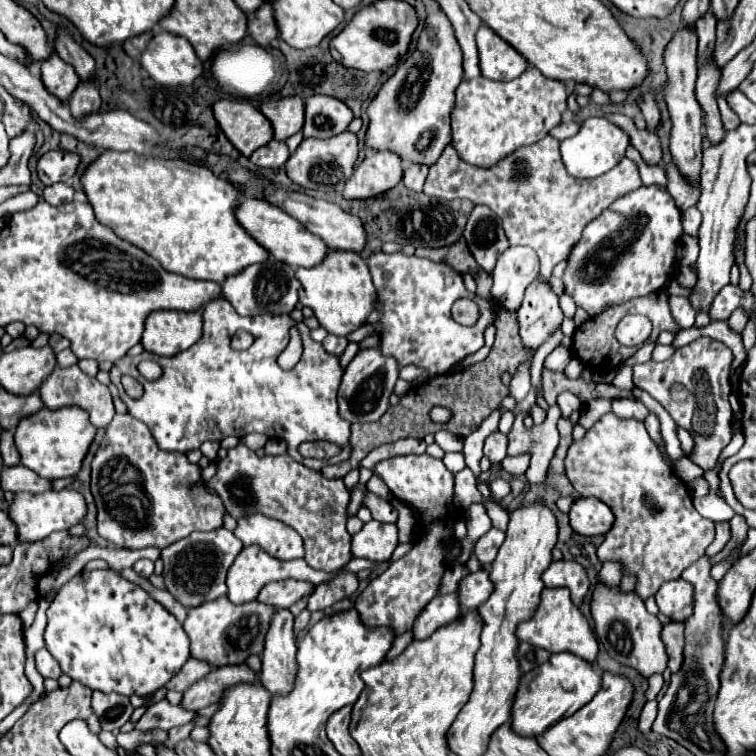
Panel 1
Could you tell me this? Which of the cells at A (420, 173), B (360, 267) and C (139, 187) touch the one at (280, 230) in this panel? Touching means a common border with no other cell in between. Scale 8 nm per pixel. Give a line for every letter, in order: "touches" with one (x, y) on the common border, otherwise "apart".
A: apart
B: touches (315, 265)
C: touches (247, 229)

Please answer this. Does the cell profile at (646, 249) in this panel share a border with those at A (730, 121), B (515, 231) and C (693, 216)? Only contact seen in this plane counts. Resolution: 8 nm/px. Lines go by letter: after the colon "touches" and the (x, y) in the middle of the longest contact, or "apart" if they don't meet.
A: apart
B: touches (596, 217)
C: touches (681, 222)

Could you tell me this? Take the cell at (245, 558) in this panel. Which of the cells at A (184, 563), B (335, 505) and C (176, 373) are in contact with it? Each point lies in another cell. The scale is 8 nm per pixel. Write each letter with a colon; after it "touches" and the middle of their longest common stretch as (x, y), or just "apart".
A: touches (229, 569)
B: touches (314, 568)
C: apart

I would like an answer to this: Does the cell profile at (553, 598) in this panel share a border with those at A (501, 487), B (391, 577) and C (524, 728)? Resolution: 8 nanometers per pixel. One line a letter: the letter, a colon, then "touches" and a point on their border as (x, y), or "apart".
A: apart
B: apart
C: touches (575, 655)

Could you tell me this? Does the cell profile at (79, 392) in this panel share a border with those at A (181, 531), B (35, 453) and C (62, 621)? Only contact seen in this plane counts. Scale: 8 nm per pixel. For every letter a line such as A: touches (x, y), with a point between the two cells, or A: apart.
A: touches (110, 420)
B: touches (80, 407)
C: apart

